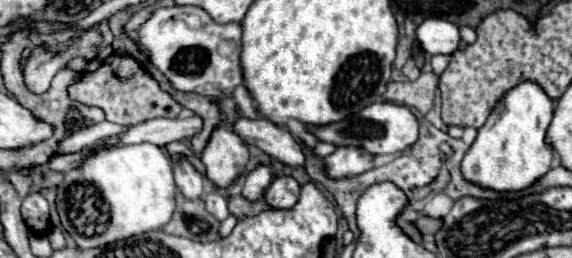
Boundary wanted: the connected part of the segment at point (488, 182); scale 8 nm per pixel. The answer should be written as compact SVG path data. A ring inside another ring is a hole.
M531 81L513 87L493 109L487 123L479 129L475 143L463 157L461 171L469 183L483 189L507 193L521 191L537 183L553 163L553 151L545 145L545 133L553 117L553 101Z

